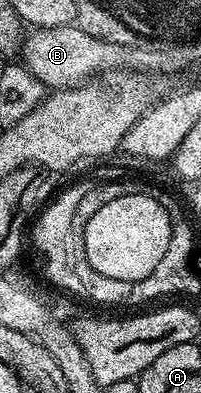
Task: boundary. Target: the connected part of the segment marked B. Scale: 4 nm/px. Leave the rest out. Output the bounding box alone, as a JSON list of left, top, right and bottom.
[21,23,105,90]

